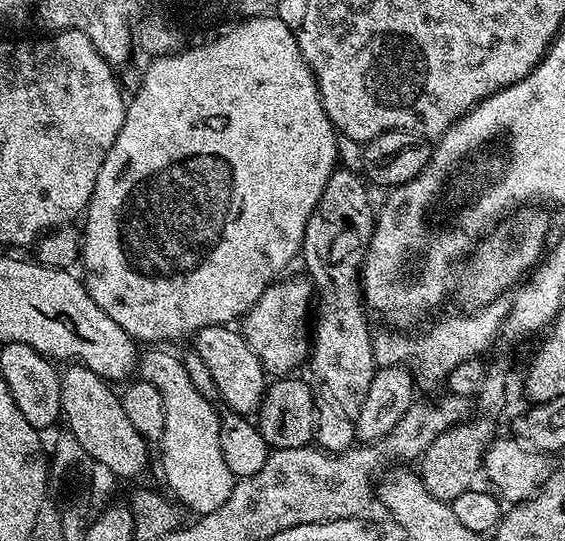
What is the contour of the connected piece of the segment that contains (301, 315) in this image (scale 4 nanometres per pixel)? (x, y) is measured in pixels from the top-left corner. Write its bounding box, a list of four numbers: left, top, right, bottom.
[243,279,315,374]

